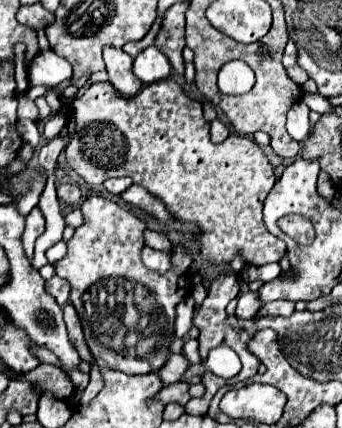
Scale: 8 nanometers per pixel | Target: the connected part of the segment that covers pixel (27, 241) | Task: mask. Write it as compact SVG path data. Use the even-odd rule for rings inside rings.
M34 207L30 211L30 215L26 217L26 227L24 227L24 235L22 235L22 247L24 247L24 253L28 259L32 259L34 241L42 231L44 231L44 217L42 217L40 209Z

